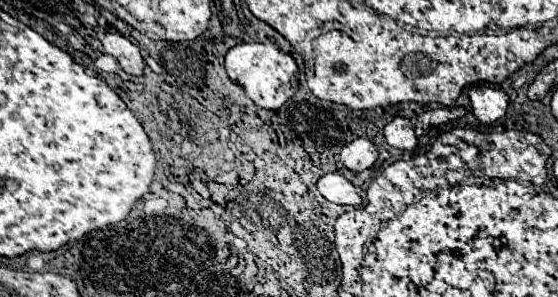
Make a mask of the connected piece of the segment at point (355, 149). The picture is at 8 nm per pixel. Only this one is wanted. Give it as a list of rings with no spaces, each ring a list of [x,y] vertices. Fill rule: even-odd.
[[[357,138],[341,148],[341,162],[353,172],[369,170],[377,160],[377,146],[367,138]]]

